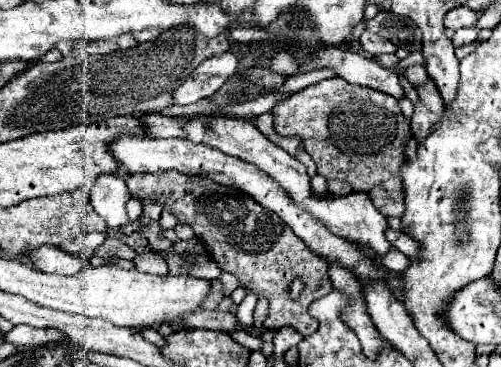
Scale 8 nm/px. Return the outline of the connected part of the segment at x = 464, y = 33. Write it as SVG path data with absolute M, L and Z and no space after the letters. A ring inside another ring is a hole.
M468 27L468 29L458 29L458 31L454 33L454 37L452 37L452 45L454 45L454 47L468 45L468 43L472 43L472 41L476 39L476 35L478 35L478 29L474 29L474 27Z

